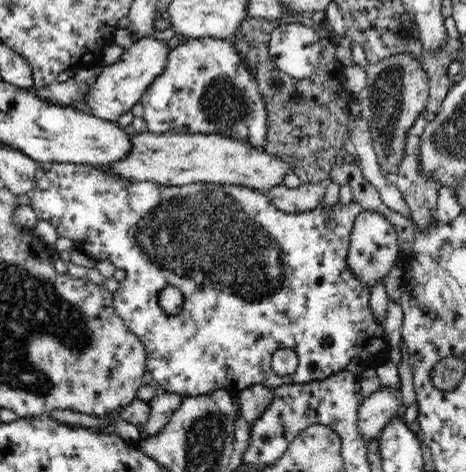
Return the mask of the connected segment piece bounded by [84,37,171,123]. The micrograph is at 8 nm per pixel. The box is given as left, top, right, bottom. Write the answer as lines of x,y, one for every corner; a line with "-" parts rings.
144,37
124,49
117,62
103,65
98,78
90,84
90,90
84,96
84,101
92,110
93,115
117,123
120,116
128,112
148,90
150,84
164,72
170,50
165,40

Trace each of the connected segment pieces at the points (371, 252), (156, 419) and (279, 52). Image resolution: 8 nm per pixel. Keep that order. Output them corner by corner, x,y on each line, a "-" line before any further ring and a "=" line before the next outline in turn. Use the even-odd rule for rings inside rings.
363,210
354,220
350,236
350,252
348,262
350,271
366,286
374,286
384,280
394,266
403,260
403,254
398,245
398,236
390,223
380,212
=
159,391
155,397
148,402
150,403
150,416
148,422
142,426
145,430
145,436
157,435
170,417
183,402
183,396
178,393
=
300,23
283,24
271,33
269,53
288,77
308,78
317,67
321,44
313,28

